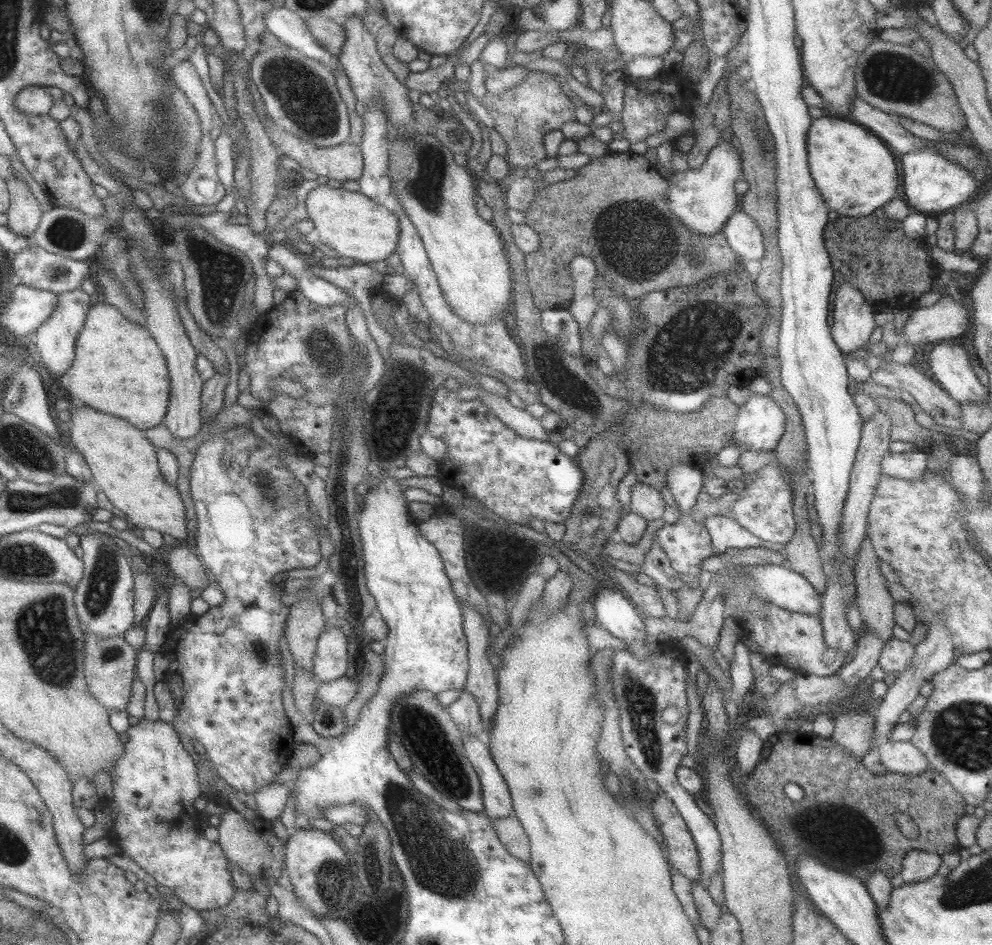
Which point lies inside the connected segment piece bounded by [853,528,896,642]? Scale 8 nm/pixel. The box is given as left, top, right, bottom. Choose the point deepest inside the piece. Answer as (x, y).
(872, 591)

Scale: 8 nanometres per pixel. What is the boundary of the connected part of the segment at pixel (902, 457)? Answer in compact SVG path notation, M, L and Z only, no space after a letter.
M914 450L885 454L882 461L883 472L890 477L908 481L920 480L927 471L927 450Z

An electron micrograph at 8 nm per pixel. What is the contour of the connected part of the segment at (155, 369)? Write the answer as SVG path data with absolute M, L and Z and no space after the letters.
M93 304L76 340L75 356L72 366L59 376L68 396L126 419L143 432L164 422L171 391L169 370L163 352L144 325L130 322L111 304Z

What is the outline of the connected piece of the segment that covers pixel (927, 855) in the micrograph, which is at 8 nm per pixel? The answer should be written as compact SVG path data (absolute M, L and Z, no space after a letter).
M911 850L902 859L900 874L905 883L915 883L934 876L942 863L942 855L935 852Z

